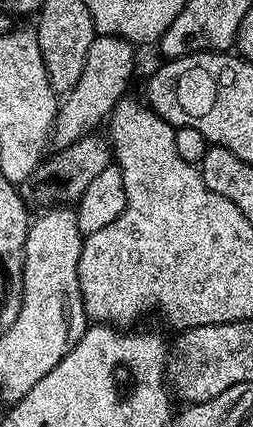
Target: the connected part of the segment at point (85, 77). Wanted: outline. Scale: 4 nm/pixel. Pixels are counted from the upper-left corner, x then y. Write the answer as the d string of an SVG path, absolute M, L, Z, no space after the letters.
M96 36L89 47L89 55L85 55L85 71L81 71L81 79L77 79L77 87L73 87L59 102L59 110L55 116L53 145L56 150L77 143L82 137L94 134L99 124L106 122L111 110L124 96L127 84L135 73L136 46L124 37Z

